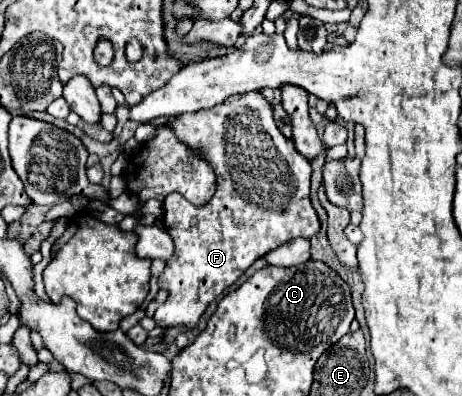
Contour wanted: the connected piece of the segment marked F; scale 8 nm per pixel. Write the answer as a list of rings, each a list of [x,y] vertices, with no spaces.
[[[260,93],[230,97],[212,109],[198,111],[196,115],[180,115],[170,123],[170,127],[174,129],[176,137],[180,137],[180,141],[196,149],[214,167],[218,177],[214,197],[202,207],[190,205],[180,193],[170,193],[164,199],[162,221],[170,237],[176,241],[176,263],[166,263],[166,269],[158,279],[160,289],[170,291],[170,297],[164,305],[158,307],[154,319],[164,323],[162,327],[176,325],[194,329],[206,307],[256,259],[296,237],[314,237],[320,231],[320,219],[310,203],[310,161],[294,149],[292,139],[286,139],[278,131],[272,117],[272,105]]]

